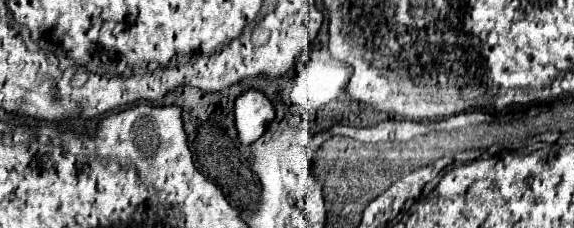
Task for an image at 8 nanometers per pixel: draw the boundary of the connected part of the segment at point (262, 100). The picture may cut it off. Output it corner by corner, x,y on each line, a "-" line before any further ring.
249,88
235,100
235,122
239,130
239,140
243,144
253,144
273,122
275,110
267,96
257,90

